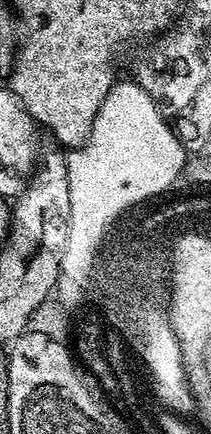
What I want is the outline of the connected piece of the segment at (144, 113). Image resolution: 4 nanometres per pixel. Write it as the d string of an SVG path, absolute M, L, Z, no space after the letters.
M114 83L113 91L109 92L107 98L103 102L103 106L99 110L99 114L95 118L95 126L93 127L93 137L85 143L82 148L74 148L67 156L67 178L69 179L69 189L71 190L71 207L73 208L73 240L69 240L69 252L63 252L61 259L61 273L57 275L57 286L55 296L58 301L69 300L69 304L73 304L73 300L77 300L77 296L81 296L81 284L85 284L85 276L89 276L89 260L93 260L93 248L97 248L97 240L101 239L101 232L105 232L105 224L109 224L113 216L117 216L126 205L132 204L133 201L139 200L143 196L149 196L149 193L162 192L168 193L168 188L173 183L182 179L184 170L184 162L187 159L185 148L181 145L181 139L177 133L173 131L170 121L167 119L166 113L160 104L151 98L151 94L147 94L142 90L140 84L136 84L134 88L121 88L118 83Z

